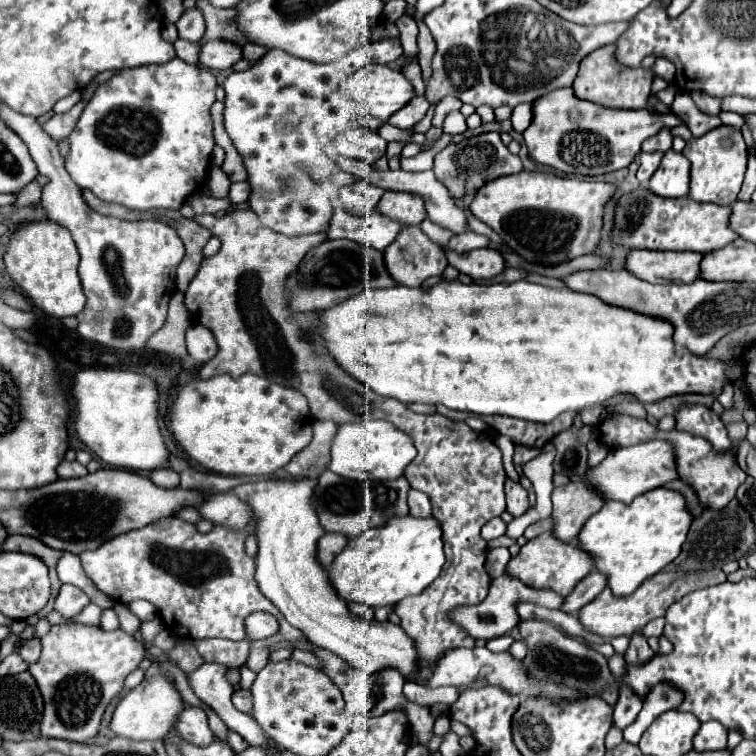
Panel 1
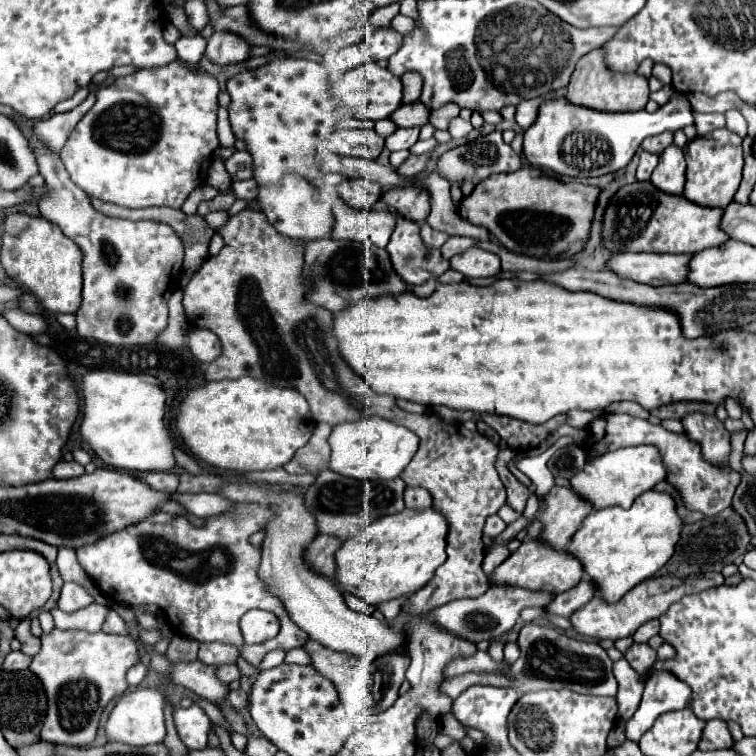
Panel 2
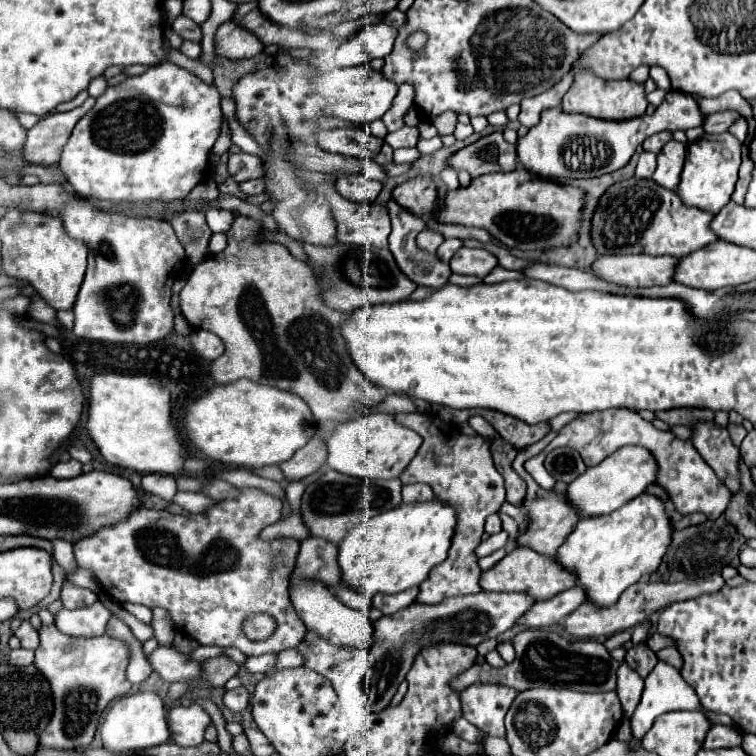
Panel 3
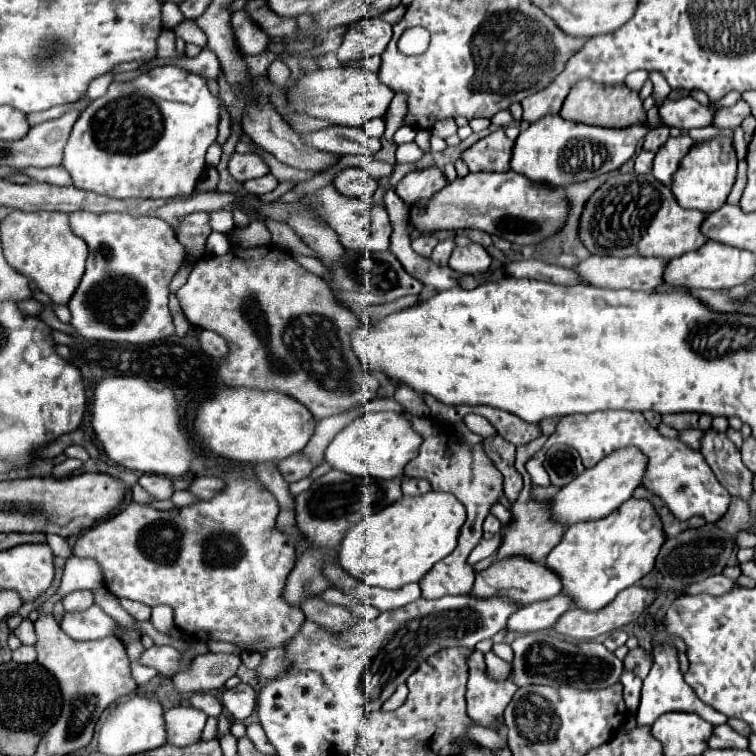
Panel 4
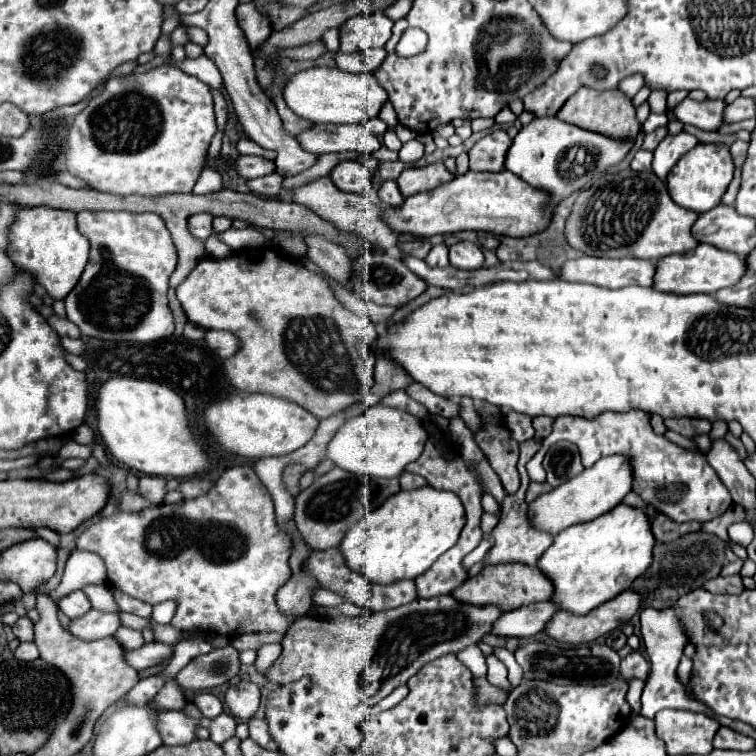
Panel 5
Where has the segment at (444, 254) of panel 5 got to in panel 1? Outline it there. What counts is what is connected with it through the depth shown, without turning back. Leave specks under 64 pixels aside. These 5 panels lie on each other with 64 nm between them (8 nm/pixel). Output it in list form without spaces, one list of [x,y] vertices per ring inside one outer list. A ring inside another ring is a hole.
[[[464,232],[464,234],[456,234],[450,238],[448,246],[456,252],[470,252],[470,250],[476,250],[476,248],[486,248],[490,244],[490,238],[488,236],[480,236],[476,232]]]

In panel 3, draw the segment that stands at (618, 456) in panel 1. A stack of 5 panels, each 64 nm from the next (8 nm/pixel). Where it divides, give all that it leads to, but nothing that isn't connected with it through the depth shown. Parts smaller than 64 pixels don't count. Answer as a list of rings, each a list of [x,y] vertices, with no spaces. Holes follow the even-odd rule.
[[[624,446],[610,456],[606,456],[600,464],[588,468],[580,474],[574,482],[568,484],[566,496],[580,510],[584,516],[600,516],[618,510],[620,506],[628,504],[632,498],[642,494],[650,484],[656,482],[656,460],[650,450],[642,446]]]

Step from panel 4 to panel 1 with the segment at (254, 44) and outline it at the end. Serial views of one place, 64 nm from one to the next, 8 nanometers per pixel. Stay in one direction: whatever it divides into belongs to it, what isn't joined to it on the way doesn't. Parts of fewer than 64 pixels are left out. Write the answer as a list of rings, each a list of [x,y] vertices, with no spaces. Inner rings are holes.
[[[224,40],[206,42],[198,54],[198,64],[214,70],[226,70],[238,60],[242,60],[242,48]]]

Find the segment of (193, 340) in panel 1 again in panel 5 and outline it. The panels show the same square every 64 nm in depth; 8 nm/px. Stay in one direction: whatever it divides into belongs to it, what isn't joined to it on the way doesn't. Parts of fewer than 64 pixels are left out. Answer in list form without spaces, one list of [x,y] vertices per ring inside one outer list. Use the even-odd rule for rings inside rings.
[[[208,330],[204,340],[206,340],[208,348],[220,358],[230,358],[238,350],[236,336],[232,336],[230,332],[224,332],[224,330]]]

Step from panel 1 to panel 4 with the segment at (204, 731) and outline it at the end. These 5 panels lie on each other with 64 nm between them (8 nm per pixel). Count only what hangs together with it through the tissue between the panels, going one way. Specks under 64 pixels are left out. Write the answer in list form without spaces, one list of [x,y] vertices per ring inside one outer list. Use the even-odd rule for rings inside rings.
[[[174,706],[164,714],[168,744],[190,746],[202,738],[207,715],[192,706]]]

